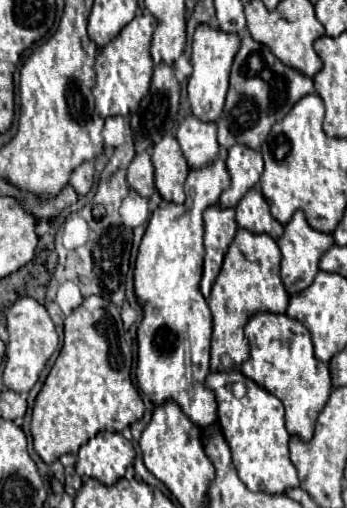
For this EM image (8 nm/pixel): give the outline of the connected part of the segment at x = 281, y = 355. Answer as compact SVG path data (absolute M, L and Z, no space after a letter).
M257 313L245 325L245 337L249 339L251 357L243 363L241 373L281 399L285 405L285 423L289 435L297 435L301 441L309 441L313 437L319 411L325 407L331 395L329 367L315 359L309 331L287 315Z

